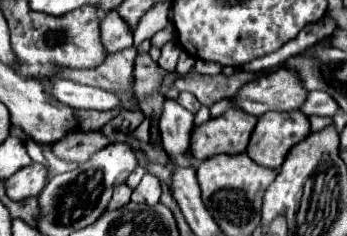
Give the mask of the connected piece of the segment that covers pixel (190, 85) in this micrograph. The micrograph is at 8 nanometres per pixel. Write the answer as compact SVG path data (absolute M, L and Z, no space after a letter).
M232 73L230 77L226 75L214 75L214 77L204 77L204 75L184 75L180 77L176 83L170 86L160 87L158 90L160 94L165 95L170 89L177 89L178 91L190 91L194 93L202 105L210 107L216 101L228 99L232 97L242 85L246 85L248 81L256 79L260 73Z

